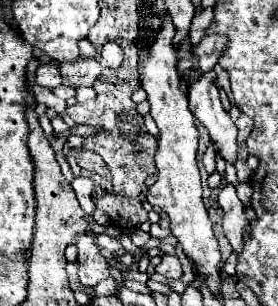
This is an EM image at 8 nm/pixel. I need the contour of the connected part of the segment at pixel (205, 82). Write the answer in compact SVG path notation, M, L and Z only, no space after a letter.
M191 70L189 76L189 108L195 114L195 118L205 124L209 130L209 136L221 156L229 162L235 162L237 158L237 126L231 120L231 116L225 112L221 98L219 98L219 86L217 86L217 74L211 70L207 74Z

